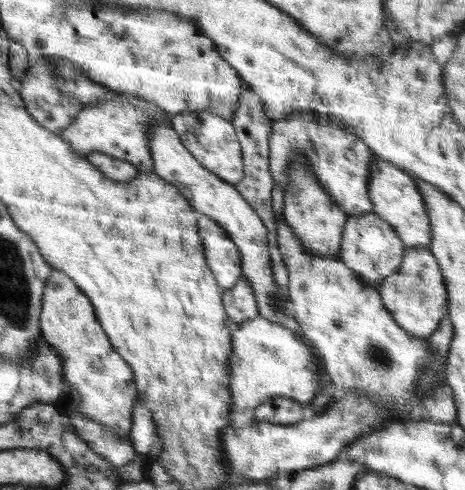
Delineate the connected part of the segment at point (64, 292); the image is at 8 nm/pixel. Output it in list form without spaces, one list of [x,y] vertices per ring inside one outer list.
[[[55,268],[44,285],[39,319],[41,336],[64,365],[62,396],[55,405],[67,414],[87,416],[120,437],[129,434],[132,408],[139,399],[132,368],[114,351],[89,297],[67,274]]]

